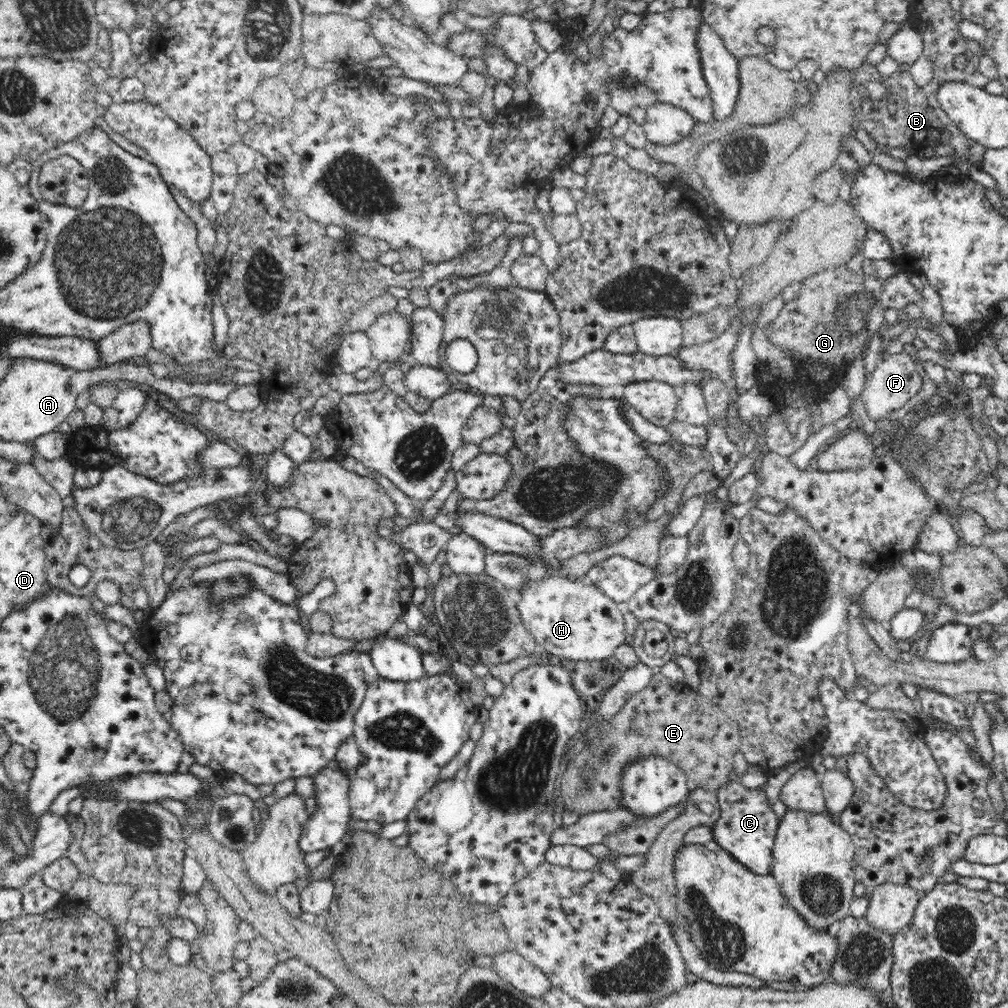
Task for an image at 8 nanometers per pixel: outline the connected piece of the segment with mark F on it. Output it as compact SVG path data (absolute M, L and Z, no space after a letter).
M903 351L901 354L888 356L884 361L878 361L874 373L865 380L864 390L862 390L860 398L871 420L876 422L886 418L892 421L892 414L904 408L906 403L922 390L922 386L924 383L919 372L917 372L916 365L912 362L912 358Z

